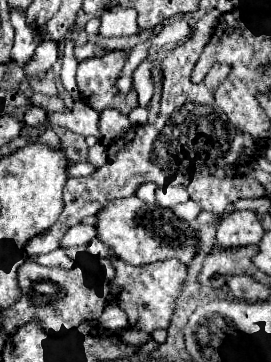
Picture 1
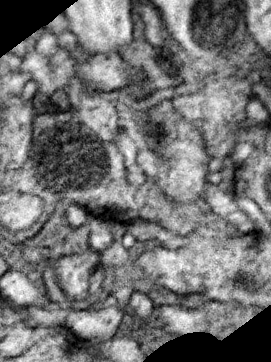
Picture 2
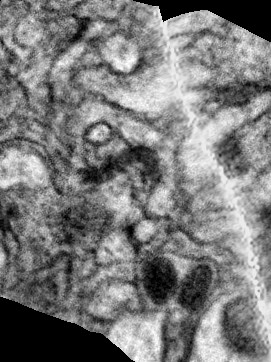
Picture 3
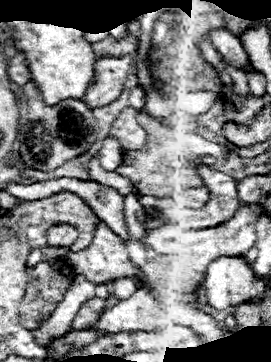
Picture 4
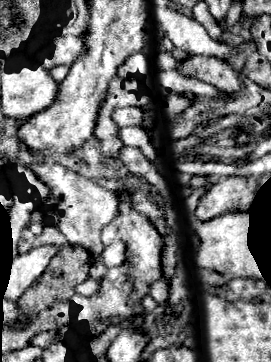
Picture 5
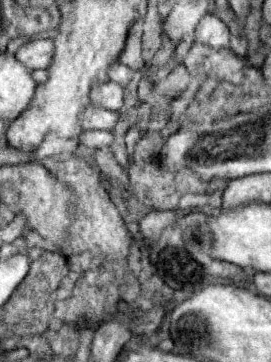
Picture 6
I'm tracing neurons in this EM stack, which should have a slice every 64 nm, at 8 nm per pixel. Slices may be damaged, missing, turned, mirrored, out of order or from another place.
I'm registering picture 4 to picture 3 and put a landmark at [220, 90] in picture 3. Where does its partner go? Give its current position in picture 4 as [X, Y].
[103, 308]

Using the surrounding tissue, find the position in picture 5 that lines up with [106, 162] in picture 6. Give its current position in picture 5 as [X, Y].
[135, 157]

